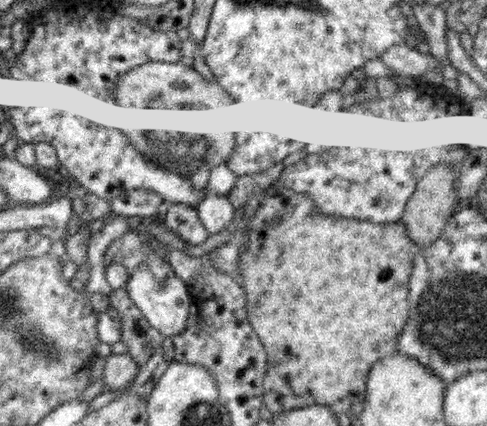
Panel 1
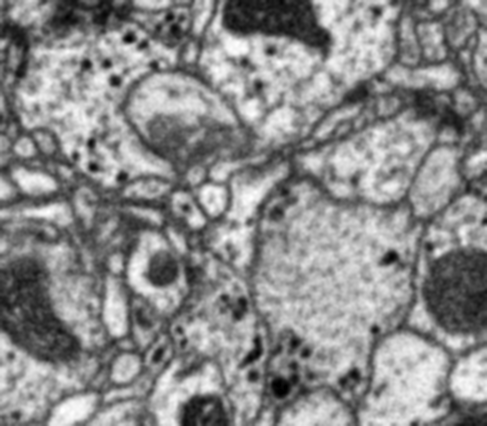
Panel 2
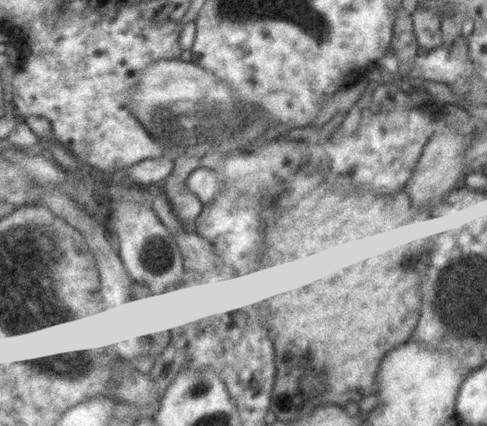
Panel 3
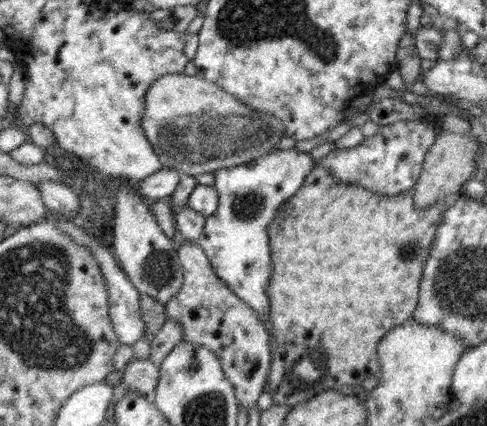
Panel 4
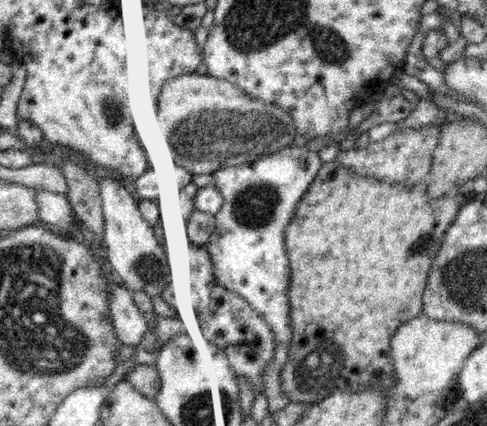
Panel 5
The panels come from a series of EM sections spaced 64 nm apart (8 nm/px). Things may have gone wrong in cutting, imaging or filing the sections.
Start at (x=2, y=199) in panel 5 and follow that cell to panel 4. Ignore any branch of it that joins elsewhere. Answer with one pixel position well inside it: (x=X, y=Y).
(x=20, y=204)

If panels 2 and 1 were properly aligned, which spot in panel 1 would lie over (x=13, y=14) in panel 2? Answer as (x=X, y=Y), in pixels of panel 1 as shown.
(x=14, y=1)

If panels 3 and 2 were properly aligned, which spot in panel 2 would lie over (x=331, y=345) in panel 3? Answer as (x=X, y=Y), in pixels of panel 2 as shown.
(x=327, y=331)

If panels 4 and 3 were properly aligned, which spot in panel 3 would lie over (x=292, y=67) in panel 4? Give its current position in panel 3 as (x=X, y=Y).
(x=287, y=50)

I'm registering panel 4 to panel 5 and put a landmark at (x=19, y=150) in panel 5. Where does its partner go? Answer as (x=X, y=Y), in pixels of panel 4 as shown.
(x=31, y=148)

